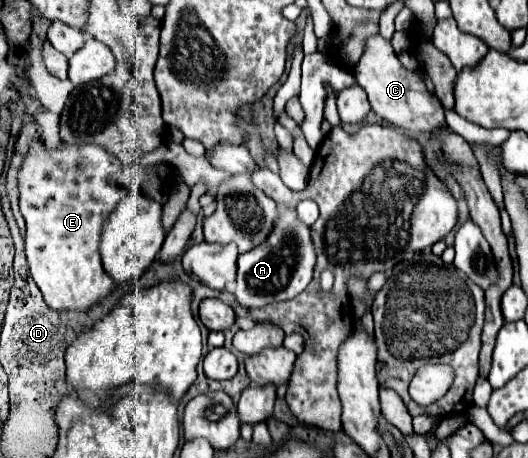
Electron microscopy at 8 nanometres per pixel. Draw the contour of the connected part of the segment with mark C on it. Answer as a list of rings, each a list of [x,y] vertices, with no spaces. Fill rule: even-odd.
[[[372,35],[366,39],[364,55],[356,63],[352,75],[354,75],[356,83],[366,89],[372,109],[382,119],[386,119],[390,125],[406,129],[414,135],[418,135],[418,133],[430,135],[434,129],[446,125],[440,101],[426,91],[422,79],[416,73],[402,67],[390,41],[386,41],[382,35]]]

